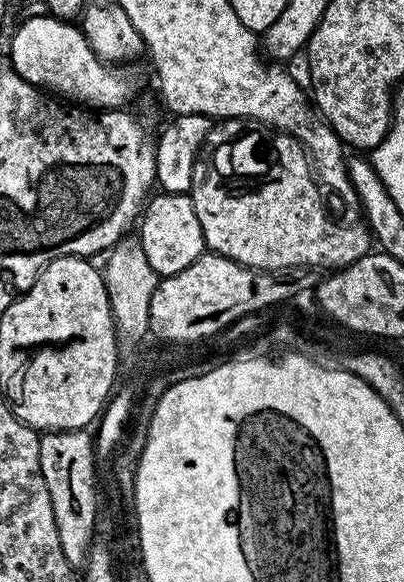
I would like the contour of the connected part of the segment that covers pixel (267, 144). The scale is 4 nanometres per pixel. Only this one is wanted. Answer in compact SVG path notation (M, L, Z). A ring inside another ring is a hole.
M263 129L255 131L252 135L243 135L236 141L235 147L231 143L227 143L224 147L219 147L216 151L204 149L199 152L199 157L195 165L195 171L191 175L191 190L189 192L193 201L193 209L197 213L197 221L201 221L201 233L203 234L203 242L208 252L225 257L234 263L240 263L243 267L252 267L255 271L287 271L291 267L301 267L304 269L320 269L319 267L331 267L327 269L342 269L353 265L361 257L372 254L373 236L366 226L358 227L355 223L330 223L327 220L327 211L323 208L323 199L319 196L321 192L320 184L317 182L316 176L313 174L313 168L310 158L303 149L302 143L293 138L292 135L282 133L272 133L270 130ZM236 151L239 155L252 155L255 159L264 159L265 162L271 163L271 168L264 173L263 179L259 175L255 175L252 179L235 179L235 167L231 164L231 154Z

